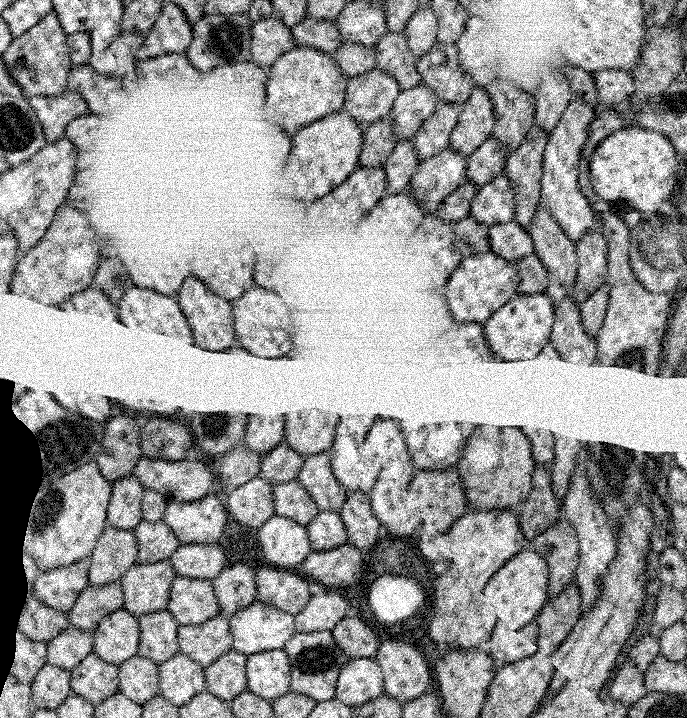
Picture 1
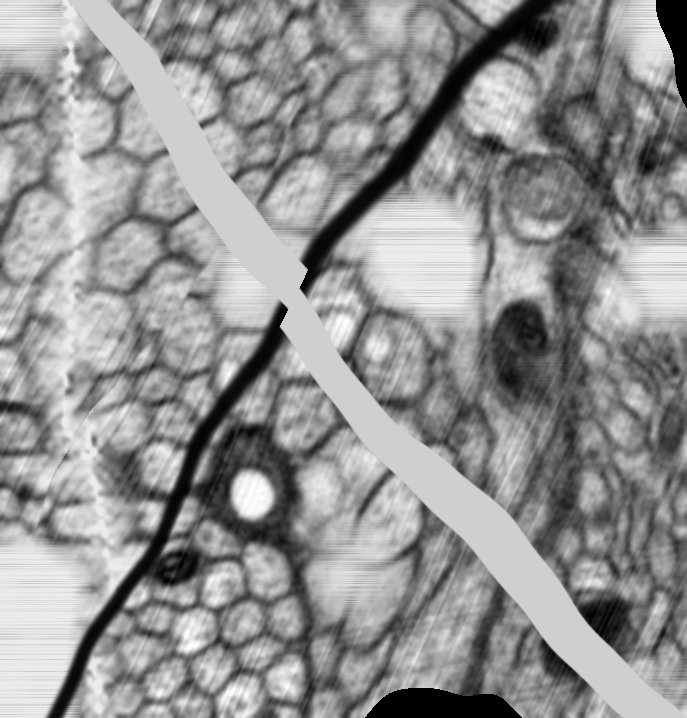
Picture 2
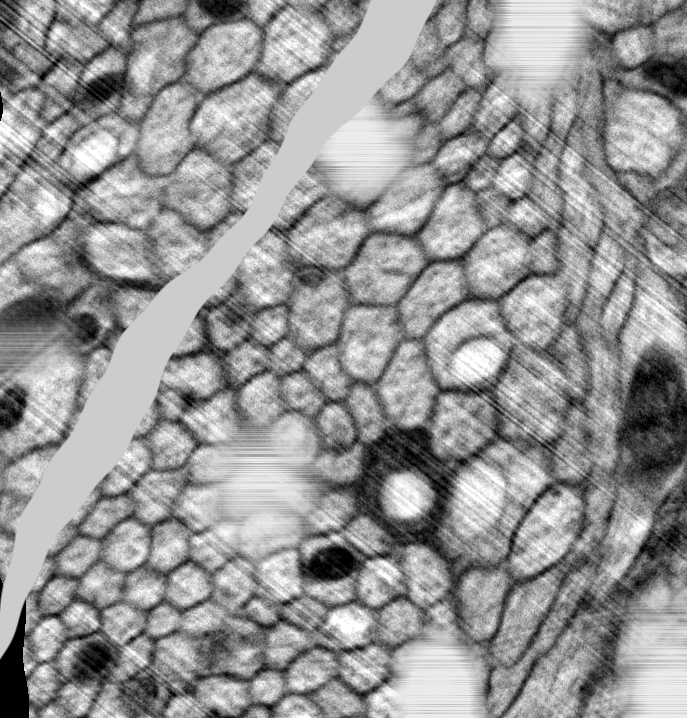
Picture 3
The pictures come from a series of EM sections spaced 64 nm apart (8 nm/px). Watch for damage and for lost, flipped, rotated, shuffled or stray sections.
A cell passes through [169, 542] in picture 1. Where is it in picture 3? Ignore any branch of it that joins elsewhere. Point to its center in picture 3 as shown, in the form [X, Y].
[173, 446]

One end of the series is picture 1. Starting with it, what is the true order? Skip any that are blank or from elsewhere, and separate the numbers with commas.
1, 2, 3

